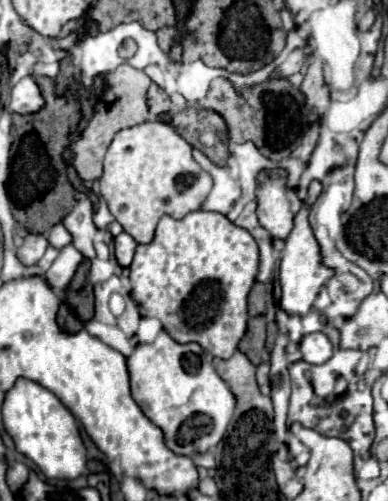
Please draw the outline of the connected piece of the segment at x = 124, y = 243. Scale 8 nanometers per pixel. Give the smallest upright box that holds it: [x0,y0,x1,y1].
[116,231,136,267]

